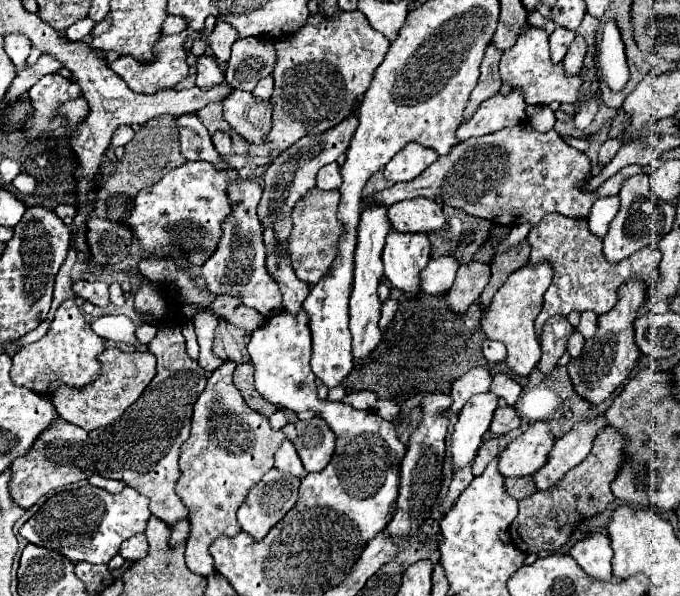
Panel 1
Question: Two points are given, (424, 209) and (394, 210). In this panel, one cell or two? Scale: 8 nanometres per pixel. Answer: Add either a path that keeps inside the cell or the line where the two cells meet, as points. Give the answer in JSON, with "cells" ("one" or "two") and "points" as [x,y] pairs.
{"cells":"one","points":[[409,209]]}

